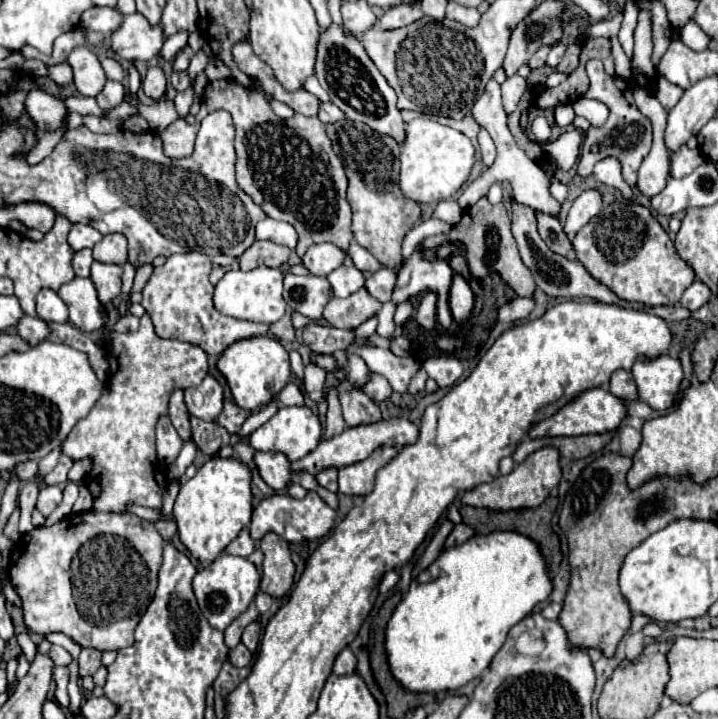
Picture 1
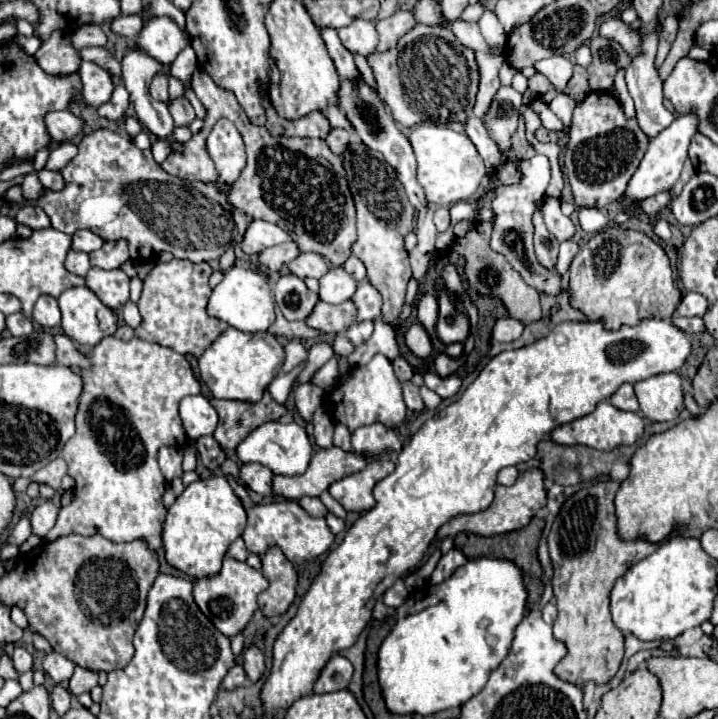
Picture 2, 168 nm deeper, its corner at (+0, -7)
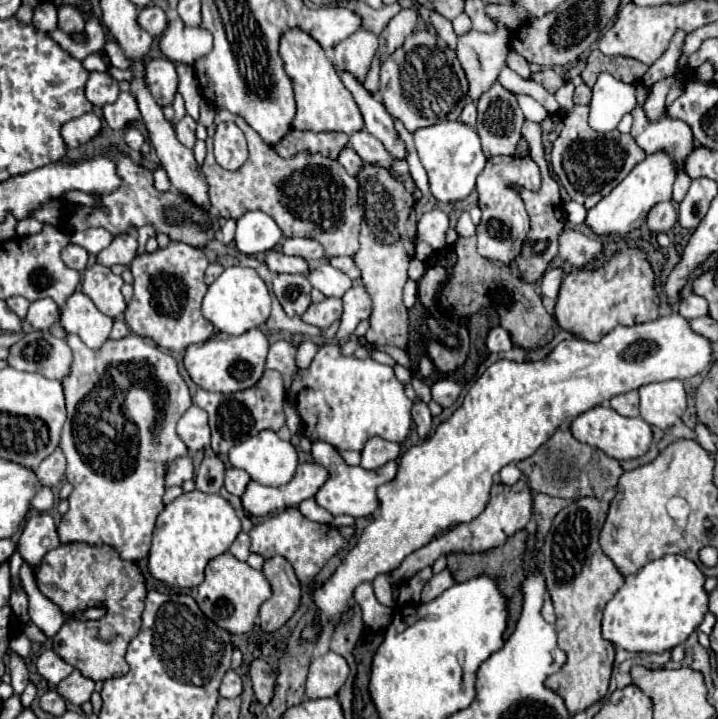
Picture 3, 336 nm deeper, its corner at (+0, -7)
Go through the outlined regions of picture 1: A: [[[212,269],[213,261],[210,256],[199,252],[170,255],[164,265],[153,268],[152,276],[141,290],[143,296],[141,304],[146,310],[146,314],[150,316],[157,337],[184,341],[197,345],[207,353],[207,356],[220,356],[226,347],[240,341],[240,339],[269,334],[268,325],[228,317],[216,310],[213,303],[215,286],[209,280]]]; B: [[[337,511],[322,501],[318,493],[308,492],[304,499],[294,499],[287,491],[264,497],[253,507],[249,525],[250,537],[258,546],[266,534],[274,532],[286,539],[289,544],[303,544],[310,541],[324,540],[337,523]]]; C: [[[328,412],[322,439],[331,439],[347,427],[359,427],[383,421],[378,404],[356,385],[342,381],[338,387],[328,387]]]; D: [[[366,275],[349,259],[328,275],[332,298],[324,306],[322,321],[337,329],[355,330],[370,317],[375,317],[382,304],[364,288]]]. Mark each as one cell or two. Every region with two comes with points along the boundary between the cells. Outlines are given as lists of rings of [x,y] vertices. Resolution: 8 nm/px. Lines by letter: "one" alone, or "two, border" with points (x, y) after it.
A: one
B: one
C: two, border (337, 387), (336, 392), (341, 413), (347, 426)
D: two, border (362, 288), (345, 297), (332, 296)

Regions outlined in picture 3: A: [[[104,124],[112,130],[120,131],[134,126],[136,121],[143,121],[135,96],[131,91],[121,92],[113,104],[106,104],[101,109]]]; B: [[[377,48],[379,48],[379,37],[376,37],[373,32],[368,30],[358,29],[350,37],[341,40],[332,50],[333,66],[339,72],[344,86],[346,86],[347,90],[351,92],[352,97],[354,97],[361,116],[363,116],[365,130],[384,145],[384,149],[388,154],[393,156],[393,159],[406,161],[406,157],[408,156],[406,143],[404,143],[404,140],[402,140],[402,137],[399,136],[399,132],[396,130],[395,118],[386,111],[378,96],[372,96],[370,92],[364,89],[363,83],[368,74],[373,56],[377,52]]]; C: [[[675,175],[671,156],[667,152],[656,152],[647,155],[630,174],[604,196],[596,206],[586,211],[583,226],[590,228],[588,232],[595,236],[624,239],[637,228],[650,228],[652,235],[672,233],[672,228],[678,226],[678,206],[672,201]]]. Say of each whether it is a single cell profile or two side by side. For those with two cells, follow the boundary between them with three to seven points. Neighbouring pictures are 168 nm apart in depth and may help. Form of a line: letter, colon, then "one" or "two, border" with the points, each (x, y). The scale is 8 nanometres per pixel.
A: one
B: two, border (339, 72), (347, 71), (362, 83)
C: two, border (671, 201), (658, 202), (648, 212), (645, 225)

